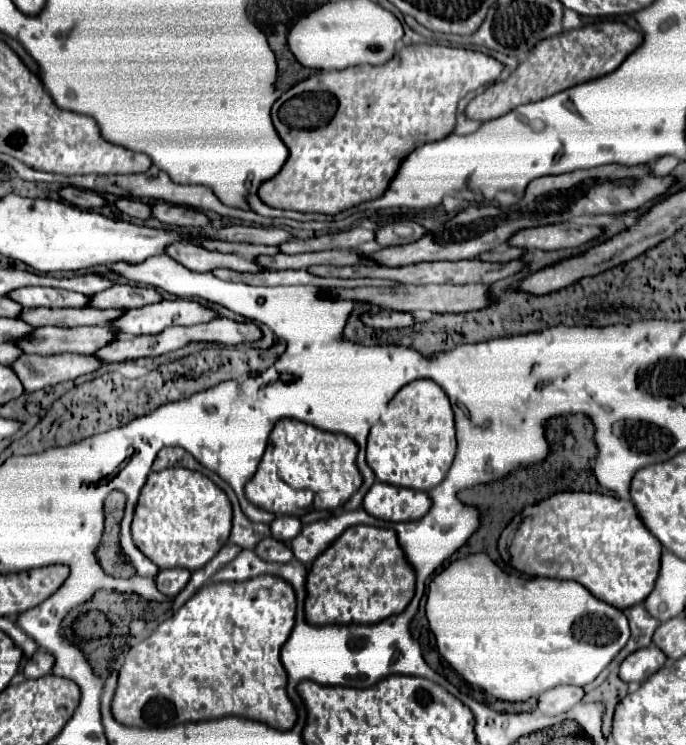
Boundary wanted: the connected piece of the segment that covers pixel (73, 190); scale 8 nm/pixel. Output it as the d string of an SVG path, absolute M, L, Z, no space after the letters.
M63 187L61 197L81 209L99 209L99 207L107 205L107 201L101 195L97 195L93 191L79 191L77 187Z

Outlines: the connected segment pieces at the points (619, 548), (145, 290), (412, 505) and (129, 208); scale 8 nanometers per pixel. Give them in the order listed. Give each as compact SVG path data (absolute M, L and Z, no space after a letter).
M557 493L517 515L501 541L501 557L529 577L573 579L597 599L627 609L643 603L655 587L661 543L651 535L631 501L599 493Z
M113 285L91 297L89 307L99 309L133 309L161 301L163 297L151 287L131 287L131 285Z
M375 483L363 499L363 509L385 521L415 521L431 507L431 499L423 491Z
M121 197L115 201L117 209L129 217L135 217L135 219L149 219L153 213L151 213L151 205L149 203L143 203L143 201L137 201L137 199L127 199L127 197Z

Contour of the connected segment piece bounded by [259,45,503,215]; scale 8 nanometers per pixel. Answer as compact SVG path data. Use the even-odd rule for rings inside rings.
M405 45L401 47L393 59L389 59L389 63L385 65L357 65L357 67L349 67L343 71L325 71L325 73L317 73L301 83L297 83L295 87L291 87L287 93L283 93L273 109L271 109L271 117L273 117L273 125L279 133L279 137L285 141L285 145L289 147L289 159L283 165L283 169L271 177L269 181L265 181L259 187L259 197L263 203L267 203L269 207L277 207L277 209L293 209L293 211L301 211L301 213L325 213L325 215L335 215L343 209L355 207L363 201L371 201L377 199L385 193L385 189L389 187L389 183L393 181L393 177L397 175L401 163L405 161L405 157L413 151L413 147L417 147L419 143L427 143L427 141L439 141L443 137L447 137L449 133L453 133L455 123L457 123L457 103L461 97L465 97L469 91L483 87L487 83L493 83L499 79L503 71L503 65L479 51L471 51L471 49L463 49L463 47L441 47L441 45Z

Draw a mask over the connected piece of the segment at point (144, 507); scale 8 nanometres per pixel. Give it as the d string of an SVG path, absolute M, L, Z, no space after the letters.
M163 469L151 473L133 517L133 541L159 569L183 567L197 571L227 543L233 511L223 489L209 477L189 469Z

